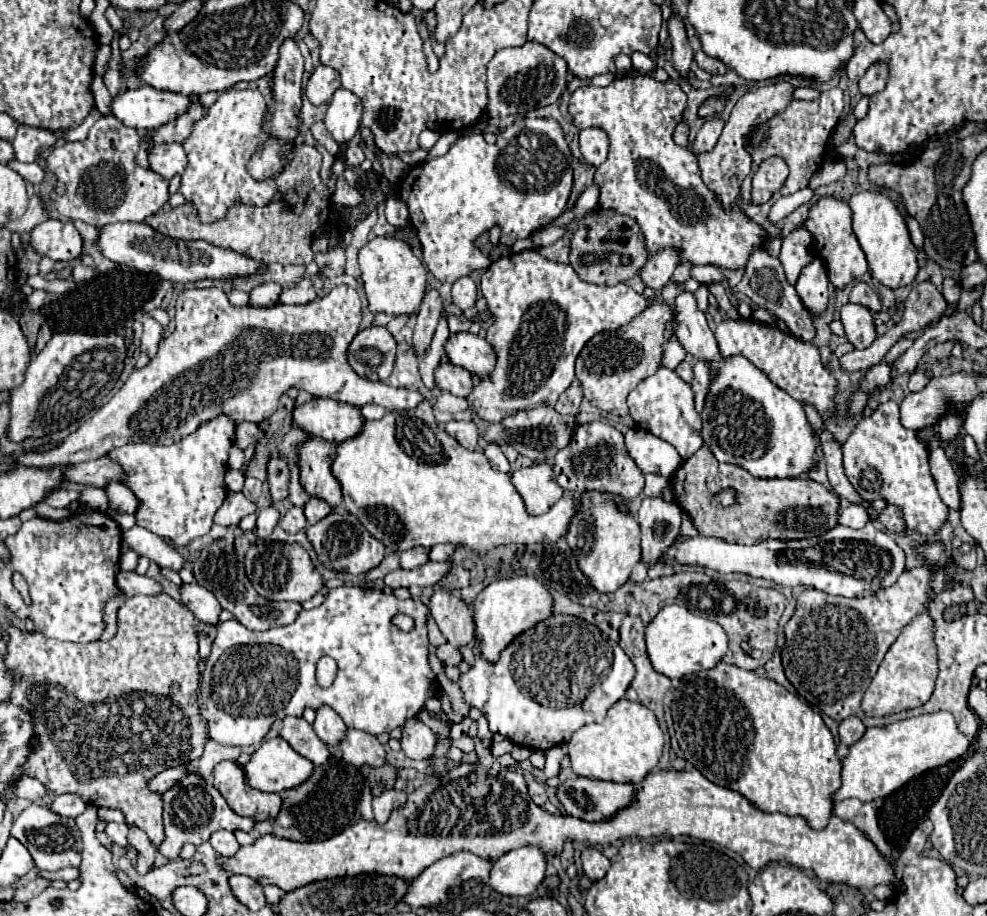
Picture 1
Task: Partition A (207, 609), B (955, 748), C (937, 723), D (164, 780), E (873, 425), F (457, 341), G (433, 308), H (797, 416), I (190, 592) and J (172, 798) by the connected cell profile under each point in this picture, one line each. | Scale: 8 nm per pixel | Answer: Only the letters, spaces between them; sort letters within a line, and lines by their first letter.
A I
B C
D
E
F
G
H
J

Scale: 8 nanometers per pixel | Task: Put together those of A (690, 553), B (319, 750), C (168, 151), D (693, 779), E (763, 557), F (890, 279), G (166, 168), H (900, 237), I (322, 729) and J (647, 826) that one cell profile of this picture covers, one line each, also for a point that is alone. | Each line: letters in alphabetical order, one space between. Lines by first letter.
A E
B
C G
D J
F H
I

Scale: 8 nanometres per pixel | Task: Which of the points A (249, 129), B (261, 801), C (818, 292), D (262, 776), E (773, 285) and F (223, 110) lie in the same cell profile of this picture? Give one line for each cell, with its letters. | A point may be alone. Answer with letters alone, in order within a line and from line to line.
A F
B
C
D
E

